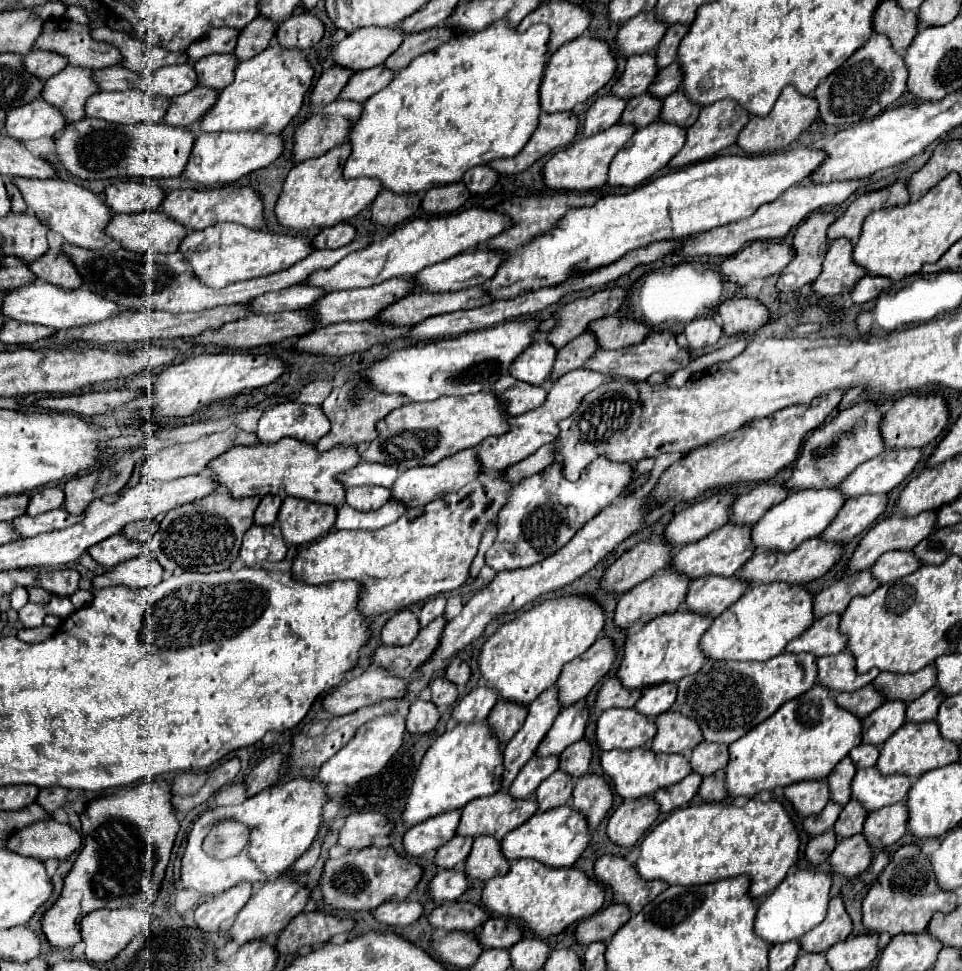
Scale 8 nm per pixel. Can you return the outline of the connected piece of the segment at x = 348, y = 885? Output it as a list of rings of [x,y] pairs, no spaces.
[[[368,846],[362,850],[350,850],[338,860],[328,858],[318,886],[322,890],[324,902],[332,910],[360,912],[374,910],[376,906],[390,900],[404,900],[416,888],[420,876],[422,876],[420,866],[400,858],[392,848]]]

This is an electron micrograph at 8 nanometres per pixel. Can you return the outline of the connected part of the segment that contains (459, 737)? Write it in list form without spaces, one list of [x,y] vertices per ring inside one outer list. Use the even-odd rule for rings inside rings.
[[[486,722],[478,724],[458,724],[446,730],[436,742],[426,750],[420,768],[414,776],[410,794],[402,810],[402,822],[406,826],[416,826],[442,812],[460,810],[470,800],[492,796],[498,792],[502,776],[502,750],[494,734],[490,734]]]

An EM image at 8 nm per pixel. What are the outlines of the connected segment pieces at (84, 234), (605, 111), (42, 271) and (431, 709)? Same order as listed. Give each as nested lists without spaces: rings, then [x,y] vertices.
[[[10,178],[10,182],[22,192],[24,202],[30,206],[36,218],[50,230],[58,232],[66,242],[82,248],[104,248],[106,244],[110,244],[110,238],[102,230],[108,224],[112,212],[106,208],[100,196],[60,178]]]
[[[616,96],[598,98],[586,112],[582,134],[594,136],[596,132],[602,132],[602,130],[614,126],[618,122],[618,116],[622,114],[624,106],[626,106],[626,102],[622,98],[616,98]]]
[[[50,248],[44,256],[50,256],[50,260],[34,260],[28,268],[36,276],[36,280],[56,284],[66,290],[74,290],[82,286],[82,280],[78,280],[78,272],[74,272],[74,266],[62,256],[60,248]]]
[[[416,700],[410,706],[408,718],[406,718],[406,730],[414,732],[414,734],[430,732],[436,726],[438,718],[440,718],[440,714],[438,714],[438,710],[436,710],[436,706],[432,702]]]

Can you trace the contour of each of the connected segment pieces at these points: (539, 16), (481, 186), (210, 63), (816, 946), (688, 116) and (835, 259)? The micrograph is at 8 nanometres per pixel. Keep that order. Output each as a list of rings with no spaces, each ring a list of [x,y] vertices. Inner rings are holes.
[[[550,2],[542,4],[534,12],[530,12],[520,24],[518,32],[526,32],[534,24],[550,26],[550,44],[548,54],[554,54],[562,44],[578,38],[590,24],[590,16],[576,4],[570,2]]]
[[[486,166],[486,168],[472,168],[470,172],[466,172],[462,182],[472,194],[484,194],[494,186],[496,178],[498,174],[490,166]]]
[[[232,54],[222,56],[208,56],[194,64],[194,70],[198,74],[198,86],[214,88],[216,92],[222,92],[232,80],[234,80],[234,68],[238,60],[234,60]]]
[[[832,898],[828,904],[828,914],[824,922],[820,922],[816,928],[806,932],[802,936],[800,946],[804,952],[814,952],[814,954],[826,954],[826,950],[850,936],[850,918],[844,910],[842,898]]]
[[[676,90],[674,94],[662,100],[662,110],[658,118],[670,124],[678,124],[682,128],[690,128],[696,122],[698,114],[700,114],[700,108],[694,108],[694,104],[690,104],[682,96],[682,90]]]
[[[838,238],[830,244],[822,274],[812,282],[812,290],[820,296],[850,294],[866,270],[852,260],[854,244],[848,238]]]

